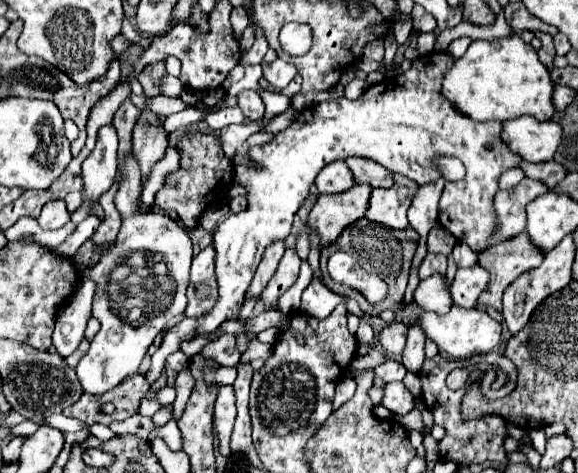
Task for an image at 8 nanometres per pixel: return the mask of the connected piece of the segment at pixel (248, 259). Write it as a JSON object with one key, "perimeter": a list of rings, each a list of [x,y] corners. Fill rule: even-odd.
{"perimeter":[[[433,51],[429,55],[421,55],[413,61],[413,65],[407,73],[401,73],[401,75],[395,75],[395,79],[383,79],[381,83],[371,85],[357,101],[349,101],[349,99],[341,97],[337,101],[311,105],[311,107],[303,109],[299,113],[299,117],[285,131],[279,131],[277,135],[273,135],[271,141],[249,149],[251,159],[261,167],[235,165],[235,179],[233,179],[237,185],[247,189],[249,205],[245,211],[229,215],[223,223],[217,225],[217,229],[213,233],[213,247],[217,251],[215,267],[217,267],[217,283],[219,283],[219,303],[215,305],[215,311],[211,311],[211,315],[205,315],[203,319],[197,319],[195,323],[187,323],[187,319],[183,319],[179,325],[175,325],[163,337],[163,343],[151,357],[151,367],[145,375],[149,385],[153,385],[161,377],[161,369],[165,367],[167,357],[179,349],[179,343],[183,339],[191,339],[191,335],[195,335],[195,331],[215,331],[223,321],[235,319],[239,315],[239,305],[243,301],[247,287],[251,285],[251,279],[257,271],[257,265],[259,265],[265,249],[275,241],[283,241],[291,233],[293,217],[299,211],[299,207],[303,205],[303,201],[307,199],[309,189],[315,185],[315,177],[327,163],[331,163],[335,159],[347,159],[347,157],[373,159],[373,161],[381,163],[383,167],[387,167],[389,171],[401,173],[401,175],[417,181],[419,185],[423,185],[423,183],[433,183],[441,177],[441,173],[435,165],[435,159],[443,153],[449,153],[451,157],[459,159],[465,165],[467,175],[463,177],[463,181],[453,181],[453,183],[445,185],[441,203],[439,203],[439,223],[451,235],[455,235],[459,241],[467,243],[475,253],[479,253],[481,249],[487,247],[487,243],[497,233],[497,213],[493,207],[493,197],[499,191],[499,177],[507,169],[519,165],[521,157],[515,155],[503,143],[503,139],[501,139],[503,123],[501,121],[483,121],[483,123],[473,121],[471,117],[463,115],[449,99],[445,99],[445,95],[441,93],[441,85],[443,85],[443,77],[445,77],[447,69],[453,65],[453,61],[455,59],[449,53]]]}

